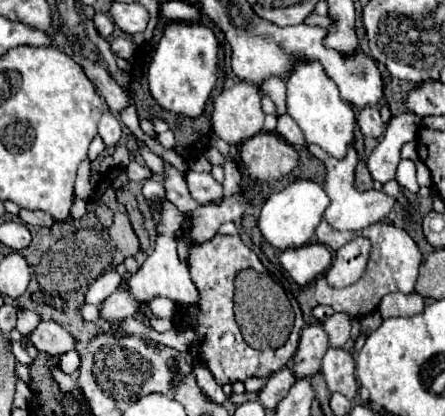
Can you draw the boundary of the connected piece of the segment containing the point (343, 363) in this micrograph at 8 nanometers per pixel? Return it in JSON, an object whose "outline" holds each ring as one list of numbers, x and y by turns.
{"outline":[[328,347,320,371,324,373,328,389,332,393,338,391,338,393,346,395,348,399,356,397,358,383,354,377,354,359,346,349]]}

